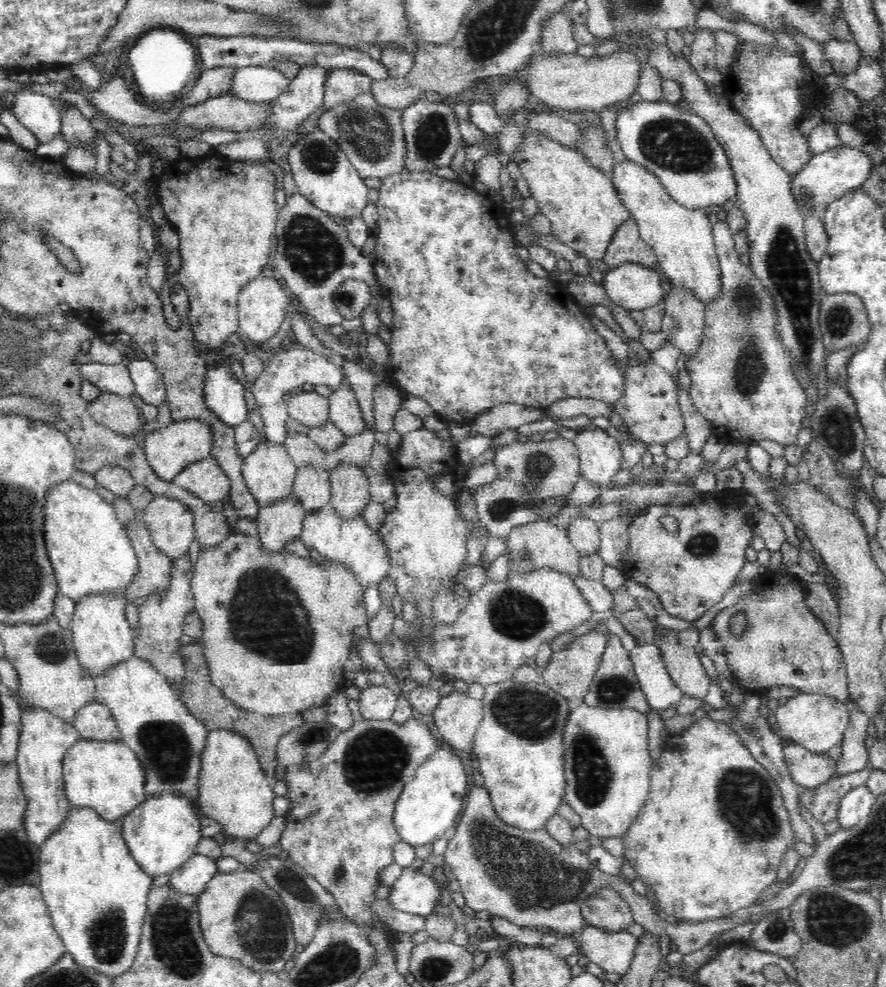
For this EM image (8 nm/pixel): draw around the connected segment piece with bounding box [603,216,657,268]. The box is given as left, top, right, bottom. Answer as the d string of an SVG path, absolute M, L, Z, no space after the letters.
M630 216L617 228L603 261L610 268L629 262L638 263L644 267L654 267L657 256L652 247L642 240L636 221Z

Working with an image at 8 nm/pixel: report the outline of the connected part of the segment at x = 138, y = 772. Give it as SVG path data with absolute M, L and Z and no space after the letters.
M77 740L66 751L62 776L70 806L90 807L104 820L120 819L147 799L142 761L122 740Z

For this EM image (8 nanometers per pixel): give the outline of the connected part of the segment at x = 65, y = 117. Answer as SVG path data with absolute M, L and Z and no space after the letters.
M63 105L61 113L61 134L70 144L91 144L92 152L95 152L94 138L96 129L92 127L90 120L80 113L80 110L70 105Z

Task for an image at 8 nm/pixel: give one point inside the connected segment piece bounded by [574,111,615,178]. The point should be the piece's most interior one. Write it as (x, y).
(593, 146)

